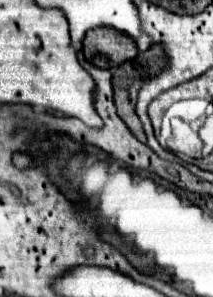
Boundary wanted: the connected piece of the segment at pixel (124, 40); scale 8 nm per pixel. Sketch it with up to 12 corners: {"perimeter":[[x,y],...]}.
{"perimeter":[[100,26],[84,36],[84,56],[100,68],[138,54],[120,30]]}

